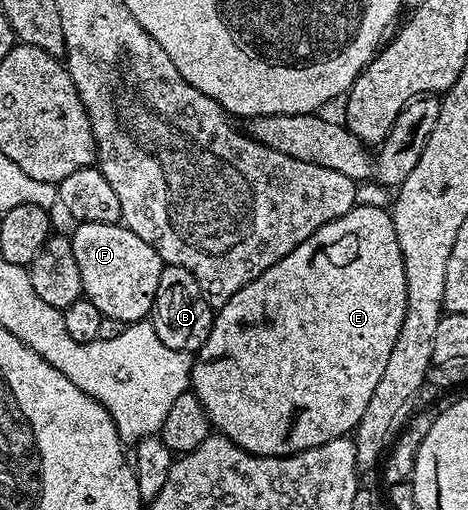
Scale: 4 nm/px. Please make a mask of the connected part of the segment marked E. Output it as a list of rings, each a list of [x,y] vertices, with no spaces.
[[[356,204],[342,218],[324,224],[304,244],[292,248],[284,260],[272,264],[268,272],[256,276],[252,284],[244,284],[236,296],[232,296],[214,315],[214,323],[208,332],[208,340],[193,355],[194,367],[190,373],[190,390],[200,400],[204,412],[210,418],[210,425],[223,438],[232,440],[240,448],[260,456],[288,456],[296,452],[304,452],[308,448],[320,448],[320,444],[328,444],[328,440],[336,440],[353,435],[360,424],[360,416],[364,416],[364,408],[368,408],[368,400],[372,400],[372,391],[388,365],[388,356],[392,352],[392,344],[396,344],[396,336],[400,336],[400,326],[404,324],[406,311],[406,277],[404,276],[404,260],[400,256],[400,243],[396,240],[396,228],[389,209],[381,210],[378,206],[362,206]]]

